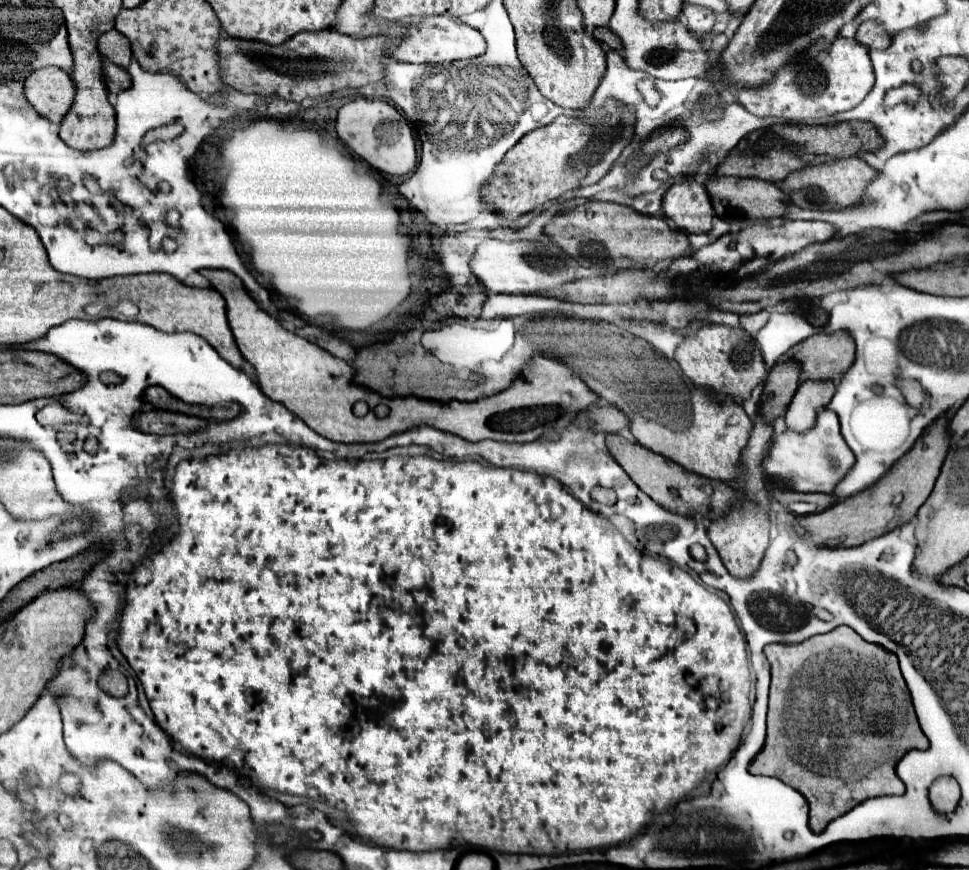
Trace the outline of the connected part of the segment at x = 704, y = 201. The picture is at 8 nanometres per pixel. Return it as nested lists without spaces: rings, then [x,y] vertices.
[[[684,178],[676,182],[664,196],[662,208],[666,218],[678,226],[680,230],[686,228],[688,234],[710,232],[714,208],[706,186],[696,182],[694,178]]]

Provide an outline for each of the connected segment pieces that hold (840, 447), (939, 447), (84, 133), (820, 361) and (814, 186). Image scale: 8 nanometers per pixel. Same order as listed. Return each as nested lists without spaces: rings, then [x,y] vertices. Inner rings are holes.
[[[822,408],[818,412],[816,426],[804,434],[796,432],[782,432],[774,442],[770,454],[764,458],[764,470],[768,478],[778,480],[778,484],[788,484],[790,490],[796,492],[822,492],[832,494],[836,484],[850,472],[856,458],[844,438],[840,436],[838,416]]]
[[[946,416],[946,418],[938,418],[932,426],[928,426],[926,432],[914,444],[914,448],[906,456],[902,456],[902,460],[898,460],[892,466],[892,470],[874,486],[862,490],[856,496],[850,496],[846,500],[832,504],[824,512],[798,516],[798,526],[818,546],[850,548],[850,546],[860,546],[870,538],[884,534],[892,526],[902,526],[910,522],[916,516],[918,508],[924,504],[924,500],[930,496],[934,482],[940,474],[942,462],[946,458],[948,442],[950,442],[948,422],[950,418]]]
[[[74,60],[74,70],[70,72],[76,82],[74,106],[62,120],[60,138],[74,150],[100,150],[112,144],[116,132],[116,112],[108,102],[106,84],[102,84],[102,60]]]
[[[844,332],[834,336],[816,334],[802,340],[792,358],[800,364],[800,378],[804,382],[814,380],[820,372],[834,372],[842,378],[854,362],[854,352],[856,344]]]
[[[842,158],[834,160],[830,164],[818,164],[812,168],[802,168],[798,172],[792,172],[780,188],[790,196],[790,200],[800,208],[812,208],[812,210],[842,210],[850,206],[858,206],[864,200],[866,186],[870,180],[874,180],[878,172],[868,166],[862,158]]]

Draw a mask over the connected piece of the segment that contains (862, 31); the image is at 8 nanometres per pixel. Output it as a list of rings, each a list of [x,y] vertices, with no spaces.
[[[862,22],[858,26],[858,32],[856,32],[856,42],[860,42],[862,46],[866,48],[878,48],[878,50],[884,50],[892,38],[886,36],[886,32],[882,28],[878,28],[878,24],[872,24],[872,22]]]

